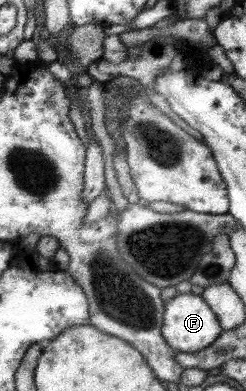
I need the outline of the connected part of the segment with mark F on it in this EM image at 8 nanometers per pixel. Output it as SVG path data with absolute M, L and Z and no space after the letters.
M190 292L176 293L174 297L166 301L162 336L164 336L165 343L176 352L201 351L210 346L221 332L221 325L218 324L217 317L201 296Z

